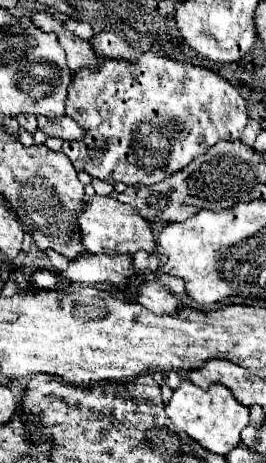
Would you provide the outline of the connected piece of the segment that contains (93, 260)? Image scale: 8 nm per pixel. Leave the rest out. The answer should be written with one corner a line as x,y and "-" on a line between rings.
83,253
69,261
67,269
59,271
59,275
77,283
111,283
125,287
125,281
135,275
135,269
127,253

